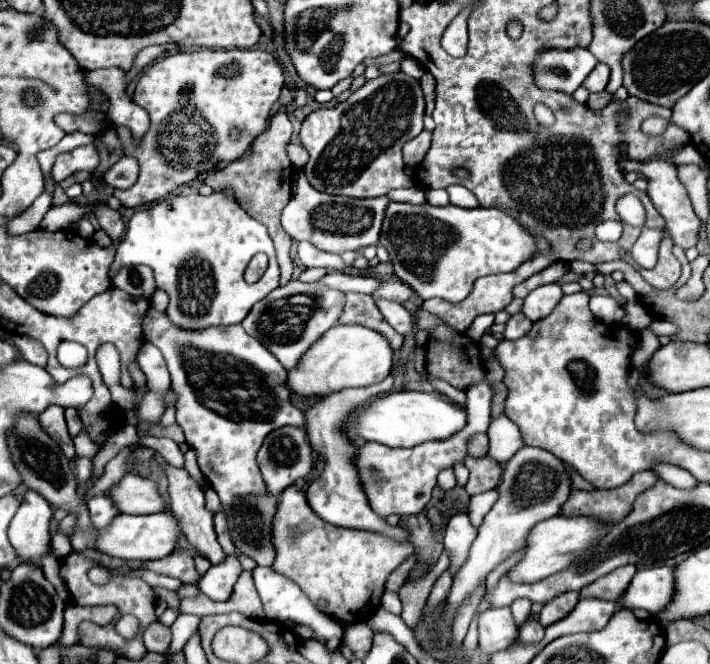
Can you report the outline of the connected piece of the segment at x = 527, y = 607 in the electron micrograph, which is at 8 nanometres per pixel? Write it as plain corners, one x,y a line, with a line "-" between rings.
517,599
517,601
511,603
511,611
513,611
513,617
515,617
517,625
521,625
531,615
531,601

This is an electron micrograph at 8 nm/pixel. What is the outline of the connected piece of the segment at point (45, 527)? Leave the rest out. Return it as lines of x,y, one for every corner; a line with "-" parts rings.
33,491
25,493
21,507
17,509
11,525
9,525
9,541
17,551
19,561
23,563
39,563
51,543
49,521
51,521
49,503

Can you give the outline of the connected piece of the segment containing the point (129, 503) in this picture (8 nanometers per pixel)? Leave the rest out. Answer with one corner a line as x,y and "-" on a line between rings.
127,473
109,489
109,499
115,507
127,515
149,515
163,511
163,499
157,491
157,485
141,475

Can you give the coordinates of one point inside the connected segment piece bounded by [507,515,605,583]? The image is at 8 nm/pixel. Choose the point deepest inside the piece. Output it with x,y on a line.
551,545

